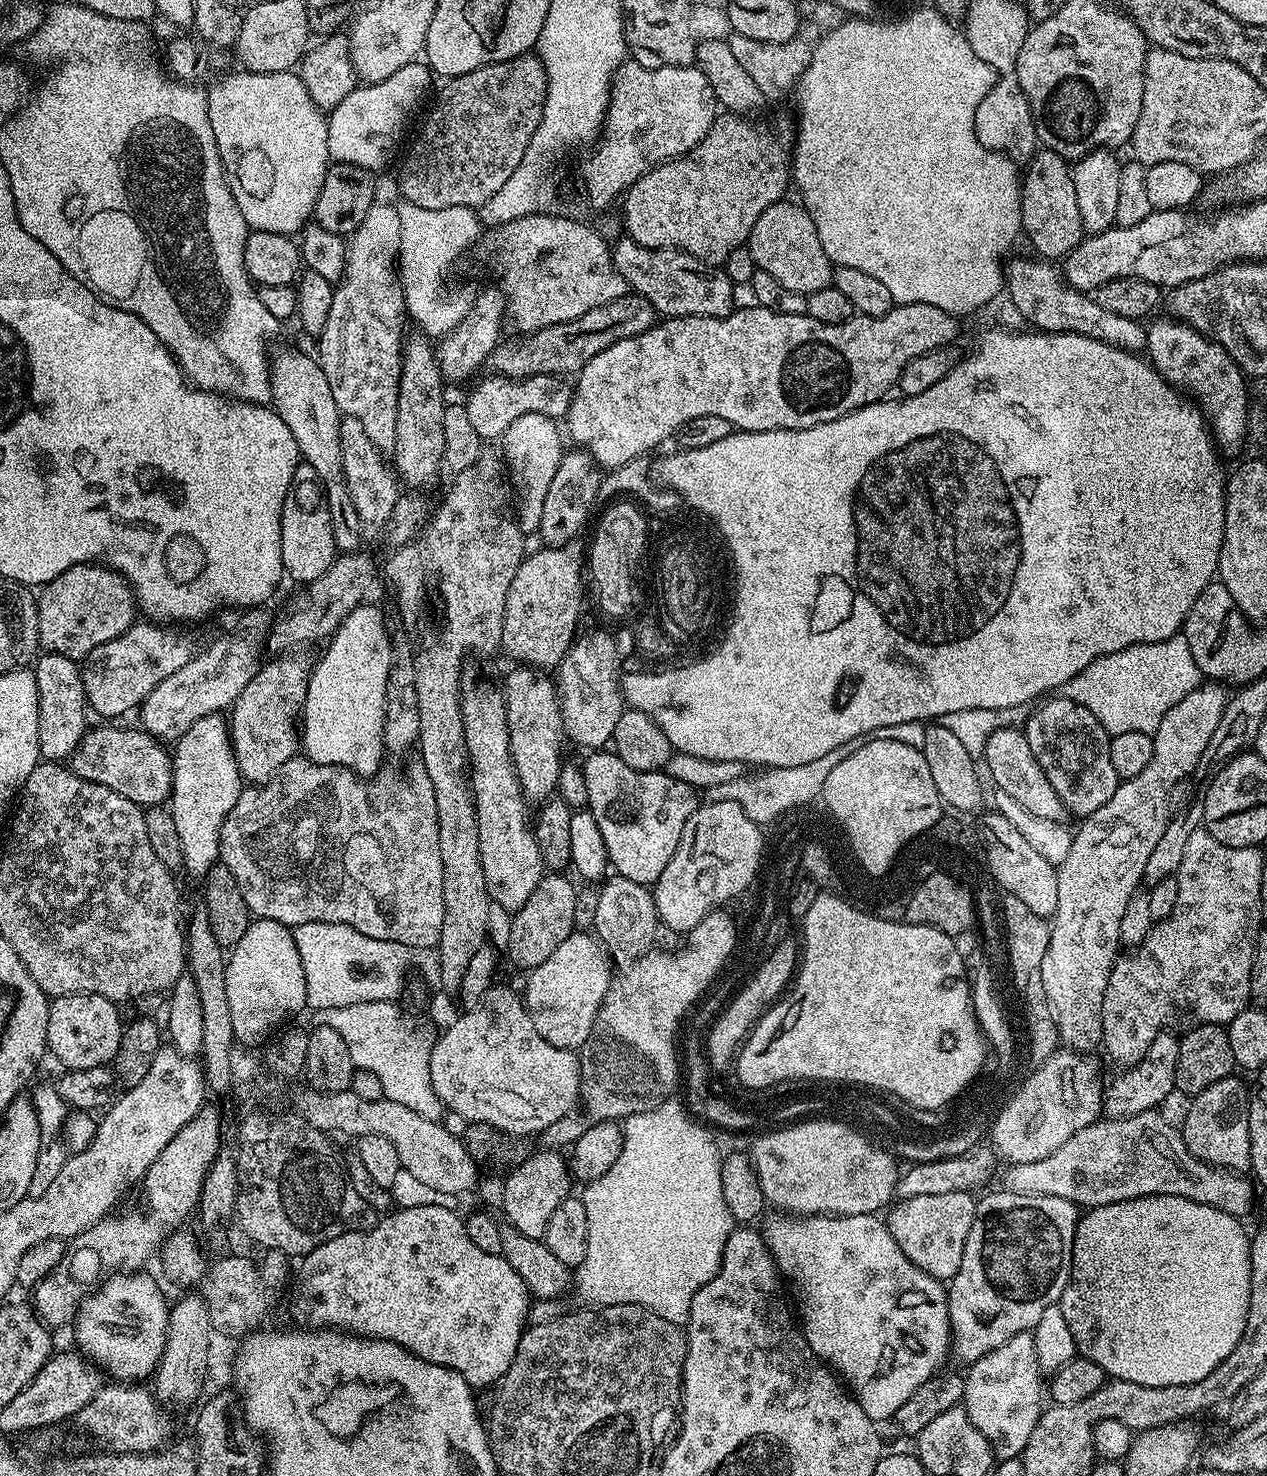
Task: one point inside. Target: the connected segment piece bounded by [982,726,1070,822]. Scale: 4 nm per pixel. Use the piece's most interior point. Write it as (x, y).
(1007, 755)

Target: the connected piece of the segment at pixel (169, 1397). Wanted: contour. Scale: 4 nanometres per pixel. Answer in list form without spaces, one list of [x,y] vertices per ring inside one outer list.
[[[200,1294],[184,1296],[177,1304],[173,1303],[169,1307],[166,1342],[162,1358],[154,1373],[155,1393],[165,1405],[192,1403],[195,1405],[205,1395],[204,1379],[208,1376],[208,1355],[212,1352],[212,1334],[214,1327],[210,1310],[207,1309],[207,1304]]]

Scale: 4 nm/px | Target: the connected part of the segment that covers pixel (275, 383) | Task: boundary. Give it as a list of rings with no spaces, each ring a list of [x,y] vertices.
[[[284,352],[271,361],[268,377],[272,387],[271,407],[280,415],[282,422],[286,422],[290,434],[294,434],[294,442],[298,442],[303,463],[314,466],[314,474],[318,474],[324,486],[337,553],[357,551],[361,547],[362,533],[358,512],[354,510],[342,470],[342,413],[334,402],[334,394],[330,394],[330,382],[326,382],[319,359],[315,355],[307,356],[304,352]]]

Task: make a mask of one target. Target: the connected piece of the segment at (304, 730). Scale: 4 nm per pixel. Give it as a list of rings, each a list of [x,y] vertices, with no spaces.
[[[365,602],[341,622],[326,645],[328,649],[325,650],[324,657],[313,663],[312,675],[308,677],[306,702],[300,728],[302,752],[307,759],[313,760],[316,764],[336,764],[339,768],[349,768],[361,778],[368,778],[376,770],[376,759],[386,752],[384,699],[386,698],[386,678],[390,674],[392,665],[390,628],[384,625],[384,616],[376,606]]]

